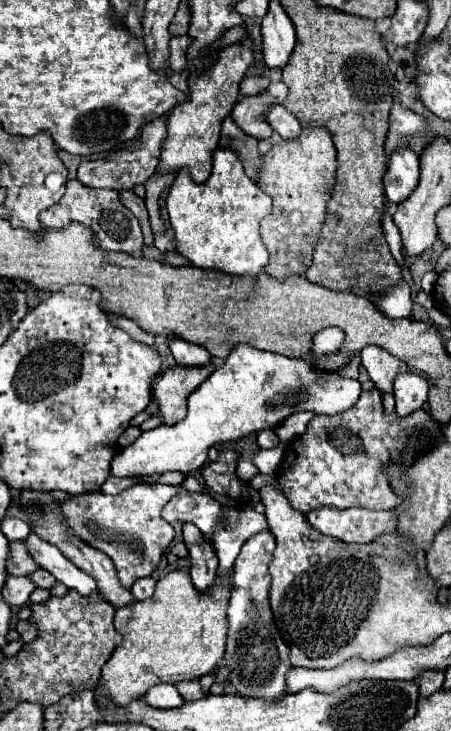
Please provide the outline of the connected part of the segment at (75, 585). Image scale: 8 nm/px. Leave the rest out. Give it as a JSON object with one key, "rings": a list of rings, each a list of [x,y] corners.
{"rings":[[[31,534],[25,540],[25,544],[29,554],[35,558],[35,562],[47,572],[51,572],[67,588],[77,590],[81,596],[99,594],[99,588],[93,576],[89,576],[87,572],[81,572],[81,568],[77,568],[71,560],[67,560],[61,554],[61,550],[57,550],[53,544],[45,544],[45,540],[41,540],[37,534]]]}

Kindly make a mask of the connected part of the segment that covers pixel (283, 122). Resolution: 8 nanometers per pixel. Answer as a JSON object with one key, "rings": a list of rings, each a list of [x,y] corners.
{"rings":[[[273,104],[267,112],[265,112],[265,120],[269,122],[269,126],[273,128],[273,132],[277,132],[281,138],[295,138],[301,130],[299,120],[283,106]]]}

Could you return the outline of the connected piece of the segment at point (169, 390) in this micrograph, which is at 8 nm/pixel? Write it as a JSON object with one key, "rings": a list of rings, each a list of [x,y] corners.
{"rings":[[[175,366],[167,372],[163,372],[155,386],[153,386],[153,398],[159,404],[157,418],[165,426],[177,424],[187,414],[187,398],[193,390],[199,388],[199,384],[215,370],[215,366],[203,366],[203,368],[183,368]]]}

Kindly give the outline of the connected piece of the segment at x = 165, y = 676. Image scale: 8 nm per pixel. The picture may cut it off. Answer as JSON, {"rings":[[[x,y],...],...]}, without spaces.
{"rings":[[[177,568],[173,572],[169,572],[167,576],[163,576],[161,580],[157,580],[157,586],[155,586],[155,594],[149,598],[149,600],[143,600],[143,602],[129,602],[127,606],[121,606],[115,614],[115,630],[123,636],[123,642],[121,646],[115,648],[113,656],[109,658],[109,662],[105,664],[103,672],[101,672],[101,686],[97,688],[97,696],[101,700],[101,704],[105,702],[113,702],[117,706],[127,706],[129,702],[137,700],[143,696],[143,692],[147,692],[151,686],[155,684],[161,684],[161,682],[167,682],[167,684],[175,684],[175,682],[181,682],[181,680],[195,680],[195,678],[201,678],[205,674],[211,674],[215,670],[215,666],[219,664],[219,660],[223,658],[225,654],[225,638],[227,638],[227,628],[229,628],[229,620],[227,620],[227,606],[229,606],[229,576],[231,576],[233,570],[229,570],[225,576],[217,578],[215,584],[207,590],[207,592],[199,592],[193,582],[191,582],[191,576],[189,576],[189,568]]]}

